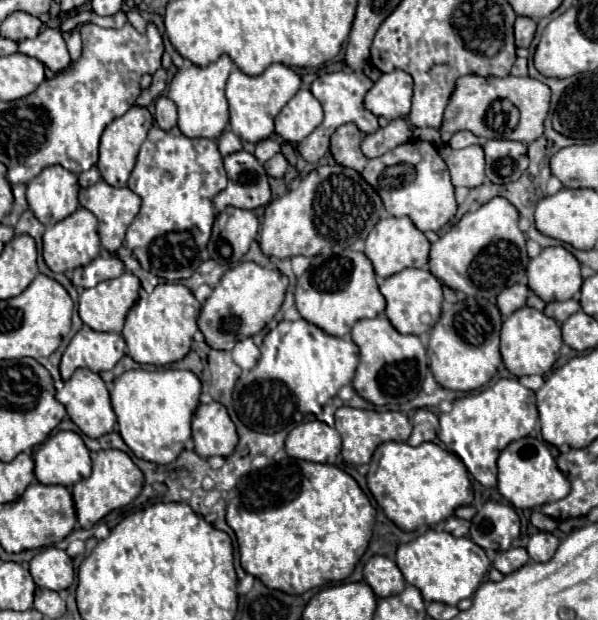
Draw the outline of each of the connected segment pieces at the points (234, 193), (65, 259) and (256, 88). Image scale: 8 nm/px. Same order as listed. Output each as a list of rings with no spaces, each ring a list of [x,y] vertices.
[[[236,151],[224,157],[224,167],[228,173],[228,187],[214,197],[216,211],[226,207],[256,209],[270,203],[270,183],[264,167],[248,151]]]
[[[78,207],[76,213],[72,213],[70,217],[62,219],[60,223],[48,227],[46,233],[44,233],[44,251],[42,251],[42,257],[44,257],[46,265],[54,273],[64,273],[64,271],[72,271],[72,269],[80,267],[80,265],[88,265],[98,253],[100,253],[98,221],[84,207]]]
[[[280,63],[270,65],[258,77],[248,77],[242,71],[234,69],[226,85],[226,97],[230,103],[230,129],[248,143],[258,143],[270,137],[274,133],[274,117],[298,93],[300,85],[302,77],[294,69]]]

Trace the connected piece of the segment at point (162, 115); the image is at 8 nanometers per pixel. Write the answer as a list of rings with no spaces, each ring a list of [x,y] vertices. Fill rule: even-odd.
[[[158,97],[156,99],[156,109],[154,109],[154,119],[160,129],[168,131],[176,125],[176,105],[168,97]]]

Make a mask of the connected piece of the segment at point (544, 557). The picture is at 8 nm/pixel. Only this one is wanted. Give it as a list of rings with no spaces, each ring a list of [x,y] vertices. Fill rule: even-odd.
[[[544,531],[532,535],[530,543],[526,547],[528,555],[534,561],[550,561],[552,555],[556,553],[556,549],[558,549],[558,539],[554,535],[550,535],[550,533],[544,533]]]

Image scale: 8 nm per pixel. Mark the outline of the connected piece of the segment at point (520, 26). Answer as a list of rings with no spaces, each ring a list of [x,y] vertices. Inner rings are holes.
[[[516,17],[516,25],[514,25],[516,47],[530,47],[534,33],[536,33],[536,23],[532,19]]]

